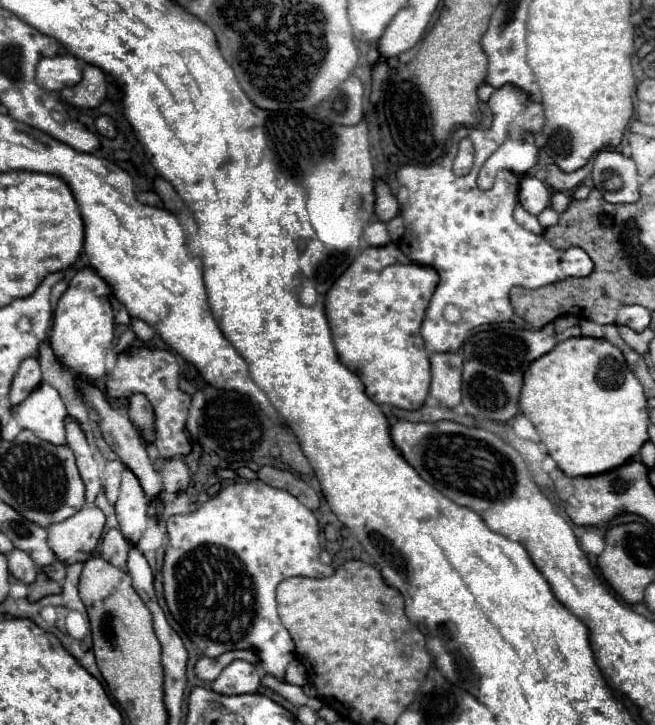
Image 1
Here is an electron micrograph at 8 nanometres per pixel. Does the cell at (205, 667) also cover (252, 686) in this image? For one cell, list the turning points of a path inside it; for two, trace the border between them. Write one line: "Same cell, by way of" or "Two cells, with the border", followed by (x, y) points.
Two cells, with the border (208, 685), (216, 680), (222, 673), (222, 670), (234, 660), (245, 660), (256, 664)

